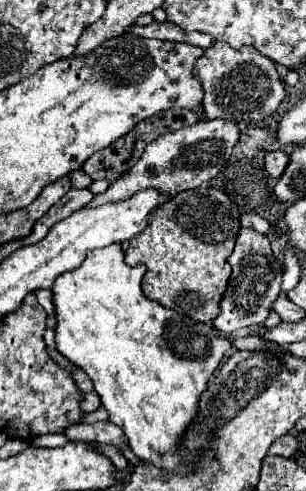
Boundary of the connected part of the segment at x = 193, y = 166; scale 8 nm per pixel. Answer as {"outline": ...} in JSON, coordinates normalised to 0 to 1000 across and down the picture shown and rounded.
{"outline":[[[673,242],[621,259],[582,263],[569,271],[542,271],[510,287],[497,287],[490,295],[477,295],[477,308],[464,312],[451,332],[425,348],[412,348],[399,360],[366,369],[340,393],[307,397],[288,422],[327,422],[366,409],[405,409],[458,393],[464,385],[490,385],[490,381],[516,385],[536,397],[575,397],[608,385],[641,385],[719,352],[778,279],[784,279],[784,267],[765,246],[673,246]]]}

